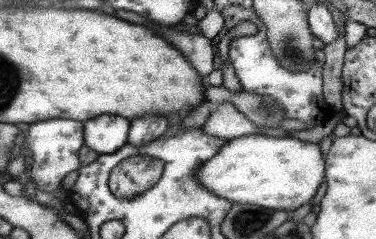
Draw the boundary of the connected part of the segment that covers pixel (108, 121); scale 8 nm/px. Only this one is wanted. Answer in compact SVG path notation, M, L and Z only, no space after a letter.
M96 117L84 123L84 145L97 155L108 155L127 144L128 131L128 121L122 117Z

